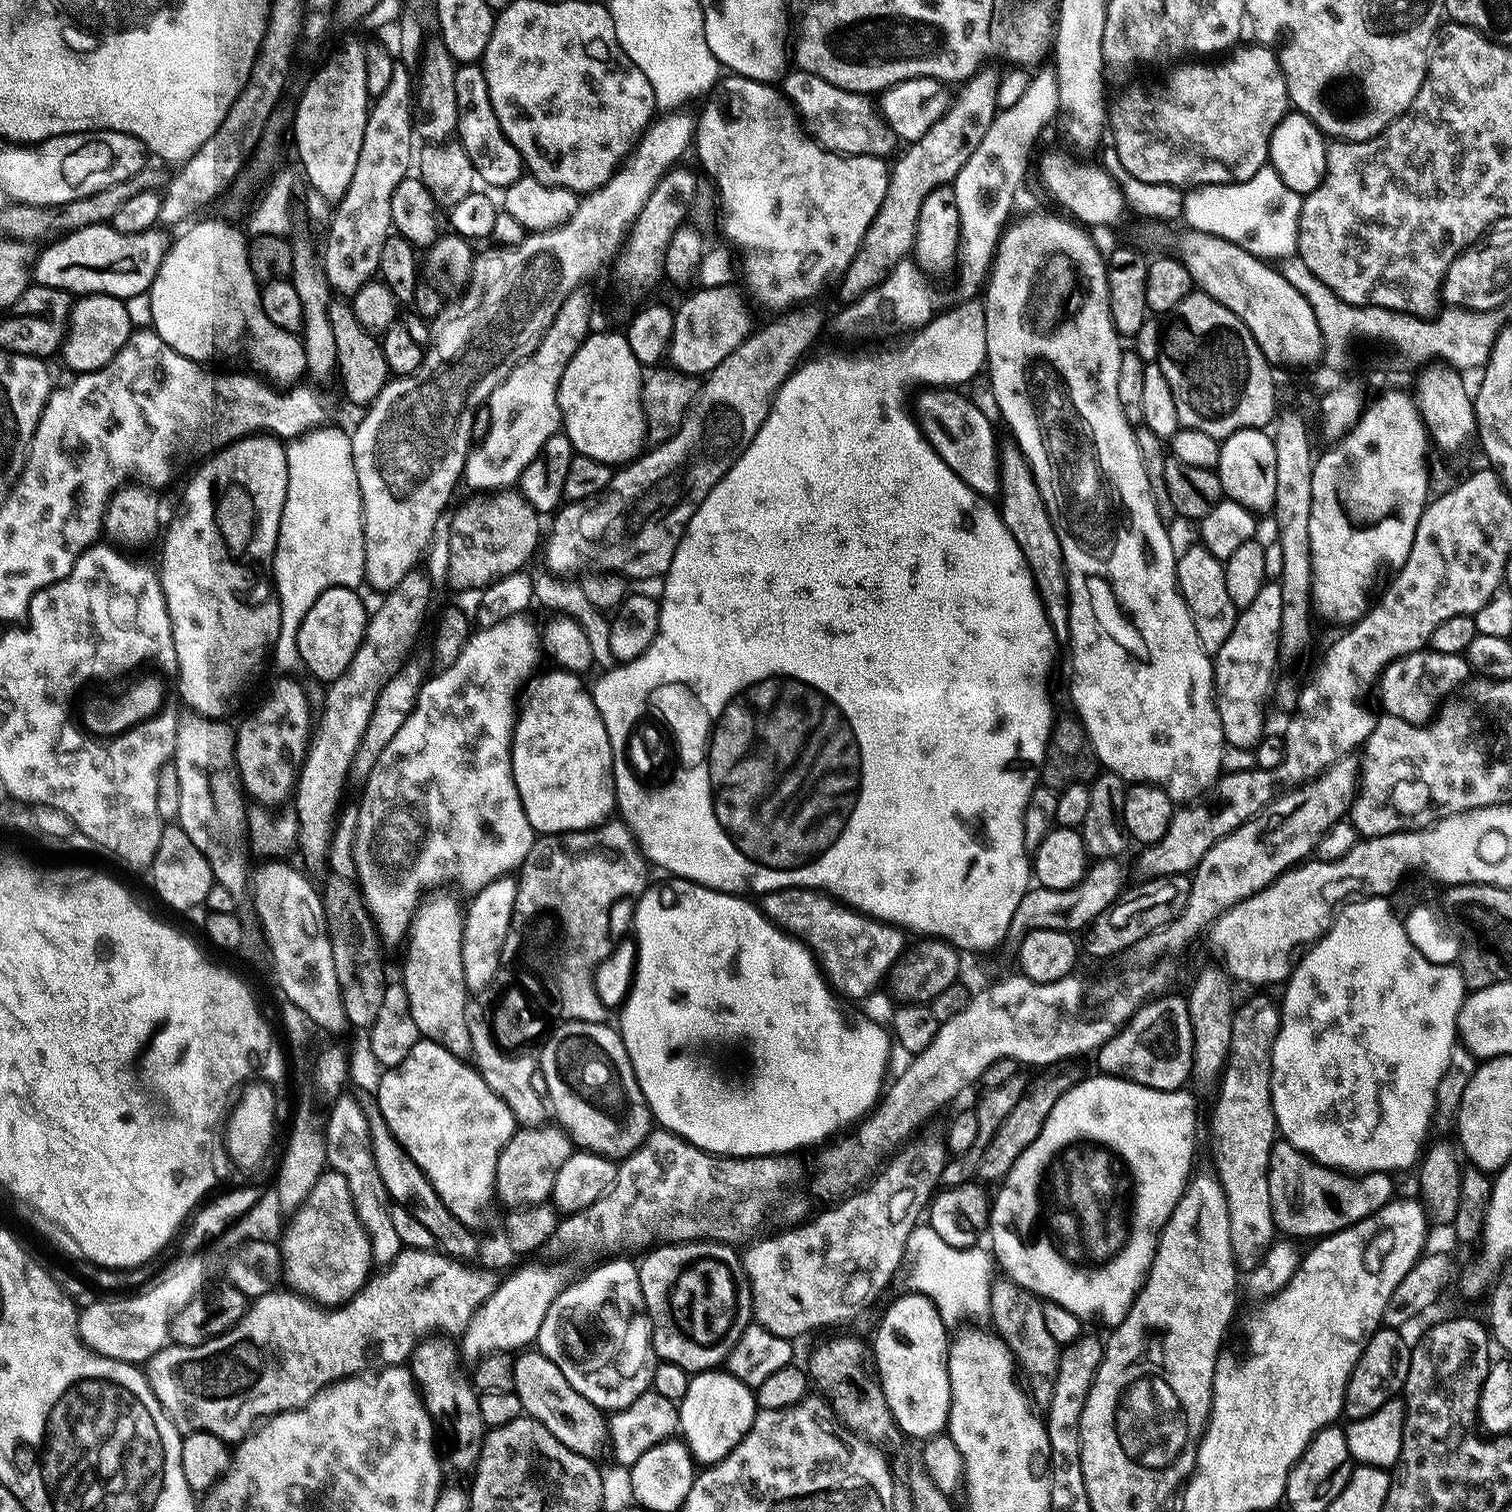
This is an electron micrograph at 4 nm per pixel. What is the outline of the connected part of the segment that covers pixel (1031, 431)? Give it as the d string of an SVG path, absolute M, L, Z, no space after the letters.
M1032 212L1029 216L1022 217L1017 224L1014 224L1014 222L1009 223L1000 235L1000 240L997 242L996 246L995 256L992 260L992 266L987 277L986 287L982 292L982 318L986 322L986 354L988 355L986 361L986 376L988 372L988 380L992 383L993 390L996 391L996 408L1000 411L1001 418L1004 419L1006 423L1012 424L1013 438L1020 440L1016 441L1018 442L1020 455L1025 456L1029 466L1032 467L1032 473L1036 479L1040 497L1042 498L1042 502L1046 502L1046 510L1050 514L1052 525L1058 534L1058 542L1062 542L1064 564L1068 568L1070 622L1068 623L1067 643L1069 645L1072 644L1072 700L1076 703L1076 709L1074 709L1075 715L1078 717L1080 723L1083 724L1084 729L1088 731L1088 737L1094 746L1096 756L1107 771L1122 776L1126 782L1156 784L1159 788L1164 790L1164 793L1168 795L1173 802L1196 802L1201 799L1199 796L1202 795L1207 788L1209 791L1209 789L1215 785L1216 781L1220 779L1222 775L1222 754L1226 747L1222 722L1220 721L1220 711L1216 709L1216 700L1214 699L1214 664L1209 656L1202 650L1202 642L1198 642L1198 630L1194 630L1192 615L1186 606L1184 595L1181 594L1180 587L1176 581L1176 558L1178 552L1177 549L1172 549L1172 540L1168 537L1167 530L1164 529L1167 528L1165 521L1158 518L1158 510L1154 506L1154 498L1150 494L1150 482L1146 478L1146 466L1142 462L1142 454L1138 450L1136 433L1133 425L1128 423L1126 414L1122 410L1122 402L1118 402L1118 362L1120 361L1120 353L1122 351L1122 345L1120 345L1120 343L1122 343L1122 337L1114 326L1112 315L1110 314L1110 306L1108 305L1108 265L1102 252L1100 256L1099 250L1096 249L1095 242L1084 233L1087 231L1085 231L1079 223L1073 222L1063 215L1060 216L1051 216L1048 212Z

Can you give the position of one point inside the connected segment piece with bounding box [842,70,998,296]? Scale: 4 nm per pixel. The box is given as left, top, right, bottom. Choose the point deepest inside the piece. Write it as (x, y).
(934, 160)

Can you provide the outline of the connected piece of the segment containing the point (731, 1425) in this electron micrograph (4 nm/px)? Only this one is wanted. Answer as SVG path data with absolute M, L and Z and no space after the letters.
M727 1370L695 1373L688 1381L686 1394L678 1401L678 1407L680 1409L679 1435L692 1451L693 1460L700 1466L716 1464L722 1458L726 1458L726 1454L730 1454L730 1450L734 1450L734 1446L742 1442L758 1411L755 1391L742 1382L738 1382L738 1378L731 1376Z

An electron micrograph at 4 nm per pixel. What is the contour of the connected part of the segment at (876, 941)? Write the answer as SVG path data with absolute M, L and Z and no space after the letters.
M779 888L763 893L762 900L764 915L777 928L784 929L806 945L829 985L841 997L860 1000L870 995L883 980L885 983L889 979L892 967L905 950L905 933L896 925L865 916L863 912L837 902L827 892L814 888Z

